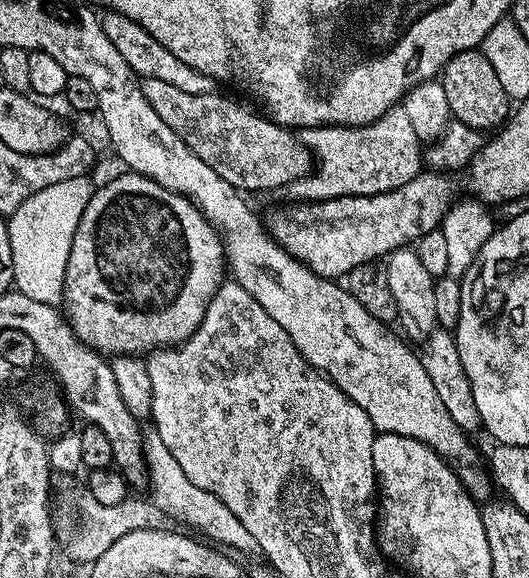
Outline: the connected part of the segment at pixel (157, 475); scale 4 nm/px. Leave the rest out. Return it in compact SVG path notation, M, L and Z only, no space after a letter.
M153 426L147 427L143 431L143 459L146 462L149 488L151 487L152 492L150 501L169 519L176 518L200 530L208 536L207 539L216 540L214 542L217 545L226 548L230 546L255 557L261 555L259 542L245 529L236 514L232 513L232 510L229 510L228 506L220 501L220 498L189 481L188 476L177 465L176 458L169 453L167 446L160 439L159 432Z

